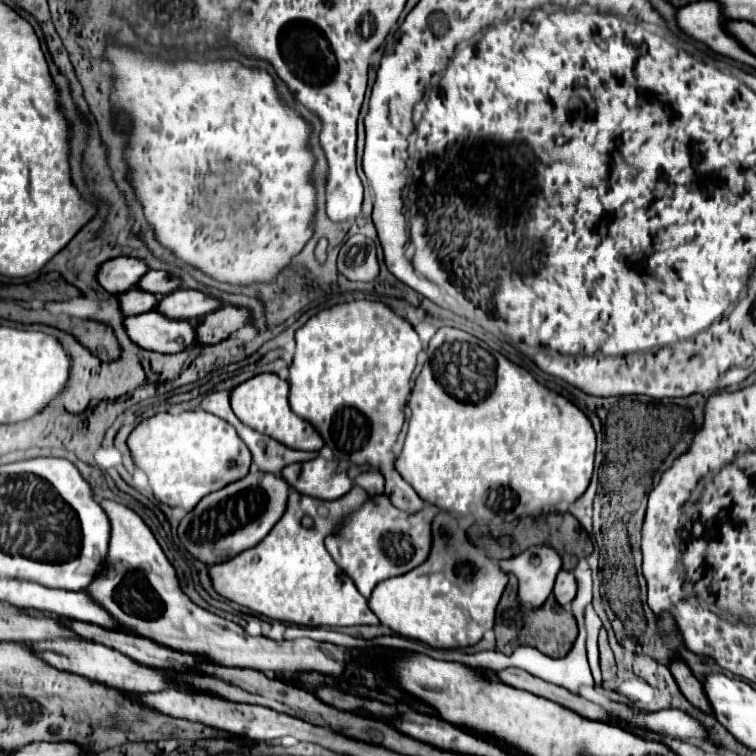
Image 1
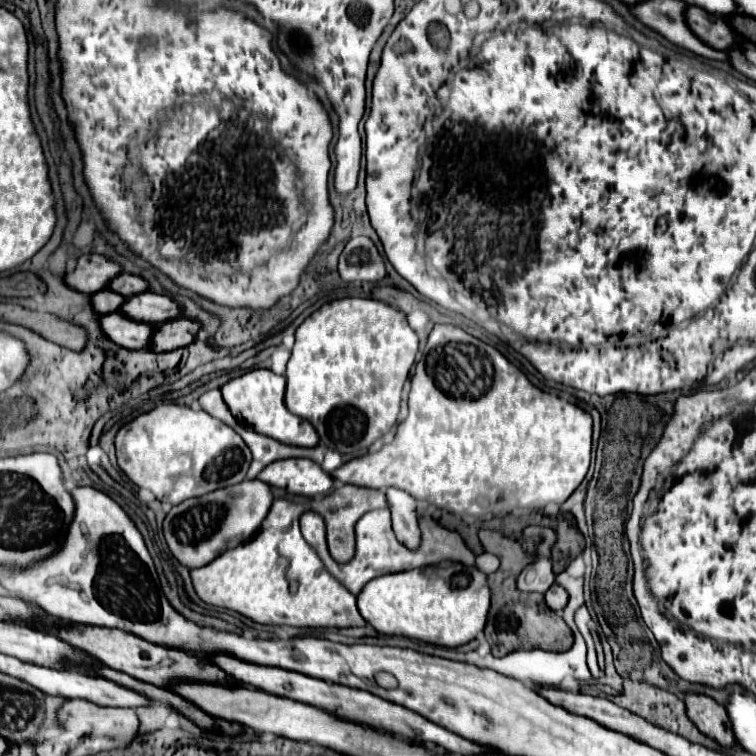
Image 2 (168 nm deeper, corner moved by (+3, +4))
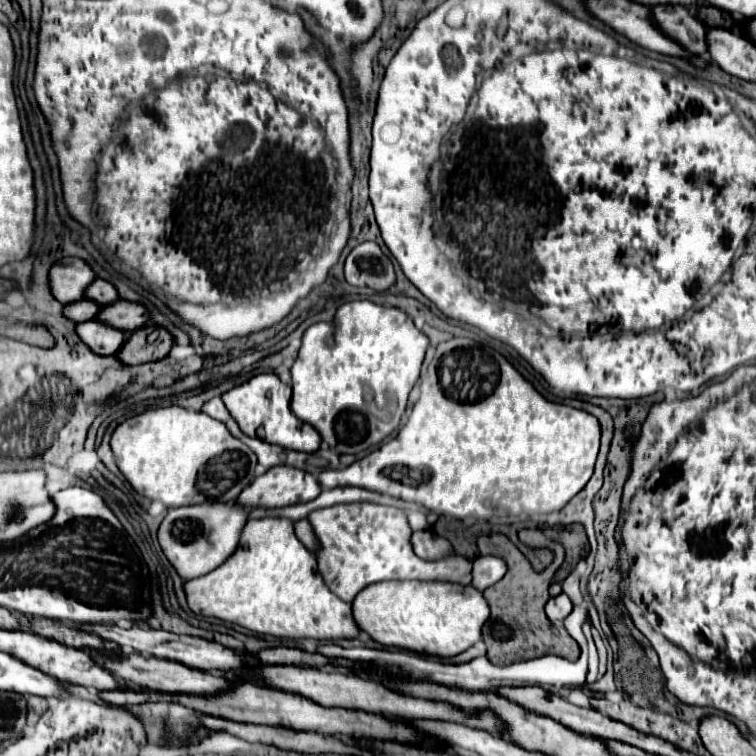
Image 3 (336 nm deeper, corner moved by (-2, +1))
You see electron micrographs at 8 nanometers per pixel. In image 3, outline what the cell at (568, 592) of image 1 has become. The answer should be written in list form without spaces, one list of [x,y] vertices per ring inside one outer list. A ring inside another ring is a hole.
[[[559,594],[559,596],[555,596],[555,598],[549,598],[549,602],[547,602],[547,606],[545,606],[547,618],[549,618],[551,622],[555,622],[555,620],[565,620],[571,610],[573,610],[573,604],[571,604],[571,600],[569,600],[565,594]]]

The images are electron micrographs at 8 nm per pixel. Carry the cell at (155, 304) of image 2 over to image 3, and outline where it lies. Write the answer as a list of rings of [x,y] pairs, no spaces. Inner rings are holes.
[[[117,300],[111,306],[103,306],[97,320],[123,332],[135,332],[149,322],[149,312],[141,302]]]

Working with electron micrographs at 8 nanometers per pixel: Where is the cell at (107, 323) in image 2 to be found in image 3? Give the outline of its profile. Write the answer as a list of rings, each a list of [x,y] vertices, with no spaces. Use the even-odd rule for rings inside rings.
[[[91,320],[91,322],[83,322],[77,328],[79,338],[97,354],[101,356],[109,356],[109,354],[117,354],[117,350],[125,344],[127,334],[123,330],[117,330],[113,326],[107,326],[99,320]]]

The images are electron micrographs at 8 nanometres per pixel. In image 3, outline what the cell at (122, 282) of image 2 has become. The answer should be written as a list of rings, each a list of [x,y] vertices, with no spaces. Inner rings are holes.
[[[97,278],[97,280],[85,290],[85,298],[95,300],[95,302],[101,304],[101,306],[109,306],[109,304],[113,304],[113,302],[119,300],[119,292],[117,292],[117,288],[115,288],[111,282]]]

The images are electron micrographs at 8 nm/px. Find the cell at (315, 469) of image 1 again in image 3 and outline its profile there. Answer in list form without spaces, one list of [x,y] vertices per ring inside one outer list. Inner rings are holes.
[[[281,464],[269,468],[263,476],[257,476],[247,490],[239,494],[237,502],[247,508],[279,508],[295,502],[309,502],[319,494],[321,486],[313,474]]]

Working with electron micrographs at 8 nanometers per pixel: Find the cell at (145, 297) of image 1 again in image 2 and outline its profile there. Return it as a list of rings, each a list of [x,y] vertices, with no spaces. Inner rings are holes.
[[[106,289],[90,295],[90,305],[94,307],[94,311],[96,311],[98,315],[114,313],[114,311],[120,309],[122,303],[124,303],[124,297],[122,297],[122,295],[118,297],[118,295],[114,295],[112,291],[106,291]]]

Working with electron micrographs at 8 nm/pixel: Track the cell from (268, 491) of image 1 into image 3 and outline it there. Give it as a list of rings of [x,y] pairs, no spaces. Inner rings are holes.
[[[205,502],[203,506],[173,508],[159,526],[159,544],[179,576],[191,580],[215,570],[235,552],[249,514],[251,510],[237,502]]]

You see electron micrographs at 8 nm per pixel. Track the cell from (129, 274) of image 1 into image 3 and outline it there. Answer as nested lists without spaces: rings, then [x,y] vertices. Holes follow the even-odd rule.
[[[61,258],[53,264],[49,272],[51,292],[53,296],[63,302],[71,304],[83,298],[83,290],[95,280],[93,268],[81,258]]]

